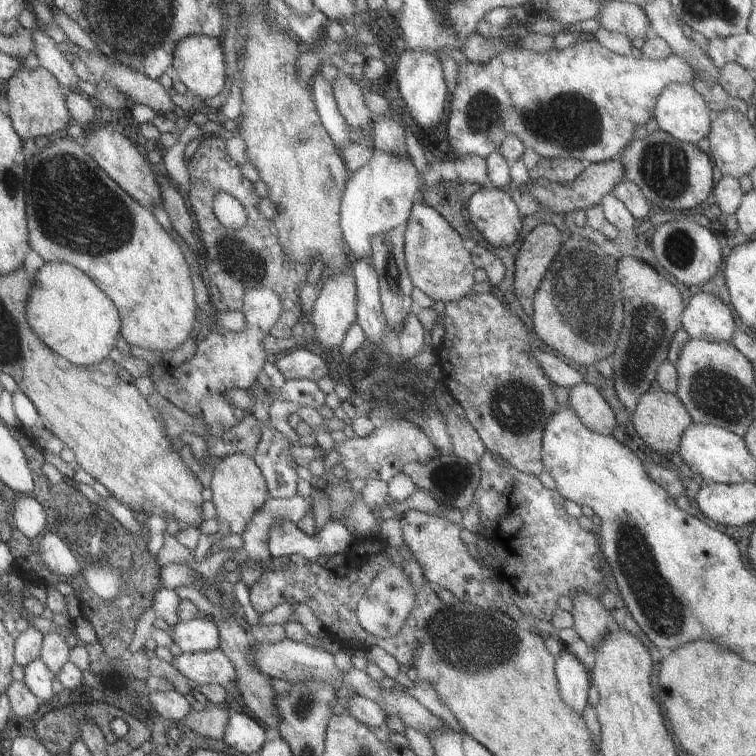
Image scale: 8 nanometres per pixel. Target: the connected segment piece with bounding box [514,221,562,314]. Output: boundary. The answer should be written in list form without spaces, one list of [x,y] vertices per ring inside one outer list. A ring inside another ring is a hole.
[[[543,221],[530,231],[520,246],[515,261],[514,292],[528,314],[533,311],[532,297],[561,244],[558,228]]]

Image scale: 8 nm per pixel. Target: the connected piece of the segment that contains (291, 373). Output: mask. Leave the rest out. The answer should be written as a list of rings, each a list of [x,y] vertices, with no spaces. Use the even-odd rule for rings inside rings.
[[[302,348],[283,352],[274,358],[274,363],[286,379],[306,378],[318,381],[326,374],[331,374],[329,362]]]

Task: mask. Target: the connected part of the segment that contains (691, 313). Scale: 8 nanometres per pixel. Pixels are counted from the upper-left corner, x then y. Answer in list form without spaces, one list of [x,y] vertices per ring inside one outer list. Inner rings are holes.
[[[712,294],[691,296],[682,310],[682,328],[691,339],[730,342],[737,331],[730,308]]]

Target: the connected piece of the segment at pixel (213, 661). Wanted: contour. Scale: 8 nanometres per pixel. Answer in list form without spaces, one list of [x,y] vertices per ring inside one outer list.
[[[220,648],[182,653],[174,658],[172,666],[190,682],[198,684],[226,686],[236,680],[236,668]]]

